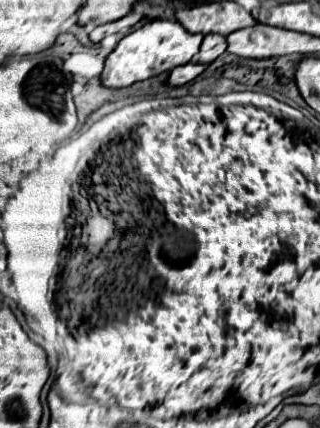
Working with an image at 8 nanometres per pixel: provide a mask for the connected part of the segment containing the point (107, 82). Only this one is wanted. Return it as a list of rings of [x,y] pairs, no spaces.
[[[154,19],[144,27],[132,31],[118,43],[118,47],[106,57],[106,65],[100,75],[100,81],[108,89],[126,89],[138,81],[156,77],[160,73],[170,73],[174,67],[192,61],[192,57],[200,49],[202,39],[204,39],[202,35],[188,33],[174,19]]]

